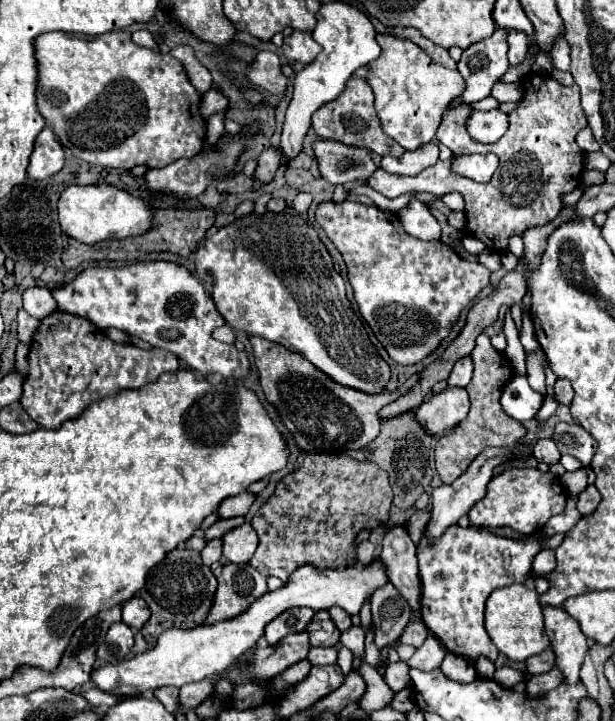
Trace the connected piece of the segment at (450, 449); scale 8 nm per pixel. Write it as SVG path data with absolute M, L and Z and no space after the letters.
M479 335L477 337L477 347L471 353L473 359L473 379L471 383L465 387L471 399L471 411L469 415L455 425L455 429L443 437L439 437L437 445L435 445L435 463L437 463L437 473L441 475L441 481L445 485L451 485L455 479L459 479L469 465L473 463L473 459L477 455L481 455L485 449L489 447L505 447L511 449L515 453L513 459L529 459L533 457L531 447L527 447L523 453L517 453L517 449L525 443L527 437L527 429L515 421L513 417L509 417L503 407L501 407L501 395L505 385L513 379L513 367L507 361L507 357L503 357L499 351L495 351L491 347L491 341L487 335Z

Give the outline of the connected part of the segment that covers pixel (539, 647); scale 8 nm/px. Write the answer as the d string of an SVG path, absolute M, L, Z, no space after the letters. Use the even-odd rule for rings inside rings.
M515 583L509 587L495 589L487 599L485 609L485 629L497 649L505 653L511 661L527 661L533 655L539 655L549 647L549 639L543 627L543 611L539 603L539 595L535 589Z

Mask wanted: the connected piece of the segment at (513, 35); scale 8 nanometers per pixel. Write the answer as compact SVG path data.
M511 29L507 35L507 43L509 43L509 63L511 65L521 63L527 53L527 35L523 31Z

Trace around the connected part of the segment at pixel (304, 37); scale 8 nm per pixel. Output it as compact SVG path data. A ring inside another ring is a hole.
M293 31L293 35L283 39L283 55L289 61L301 61L301 63L309 65L315 61L319 51L321 51L321 47L311 39L309 33Z

